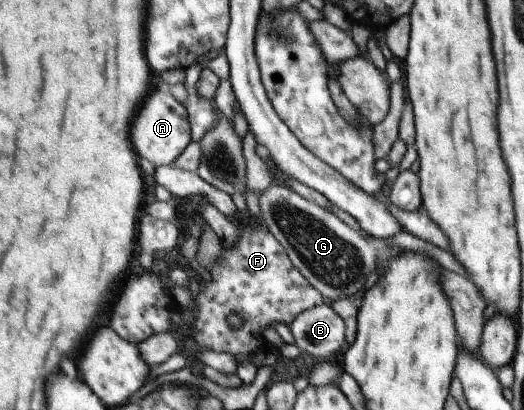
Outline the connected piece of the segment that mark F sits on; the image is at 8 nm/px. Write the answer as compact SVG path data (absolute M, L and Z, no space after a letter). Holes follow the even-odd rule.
M253 221L242 232L239 244L230 251L225 248L223 258L213 267L213 282L201 280L202 290L197 293L187 287L175 287L173 294L175 307L180 314L195 304L193 295L198 296L194 337L199 347L217 352L230 352L240 359L236 374L242 385L251 384L259 368L249 360L267 341L263 336L265 328L274 327L275 322L284 322L290 326L294 320L309 309L321 306L323 293L314 288L311 281L295 266L289 251L279 242L267 224L256 224ZM238 314L243 319L239 330L229 326L229 316Z

